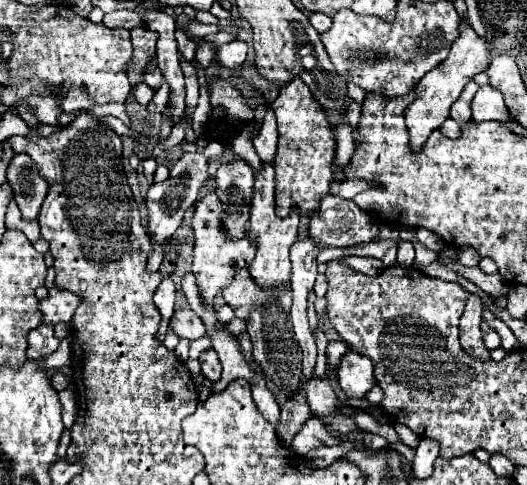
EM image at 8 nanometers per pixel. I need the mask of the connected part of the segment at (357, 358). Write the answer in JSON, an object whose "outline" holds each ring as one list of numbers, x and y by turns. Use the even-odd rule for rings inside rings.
{"outline":[[349,349,341,359,339,371,339,385,349,399,365,399,367,393,377,385,373,373,373,361,361,353]]}

